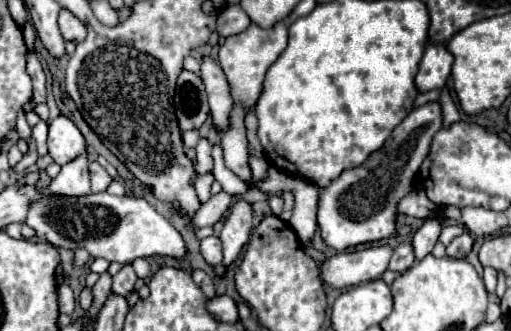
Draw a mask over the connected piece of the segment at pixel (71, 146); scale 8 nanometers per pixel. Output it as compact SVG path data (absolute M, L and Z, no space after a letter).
M58 116L56 120L50 122L48 152L52 160L58 162L60 166L86 152L86 140L70 118Z

